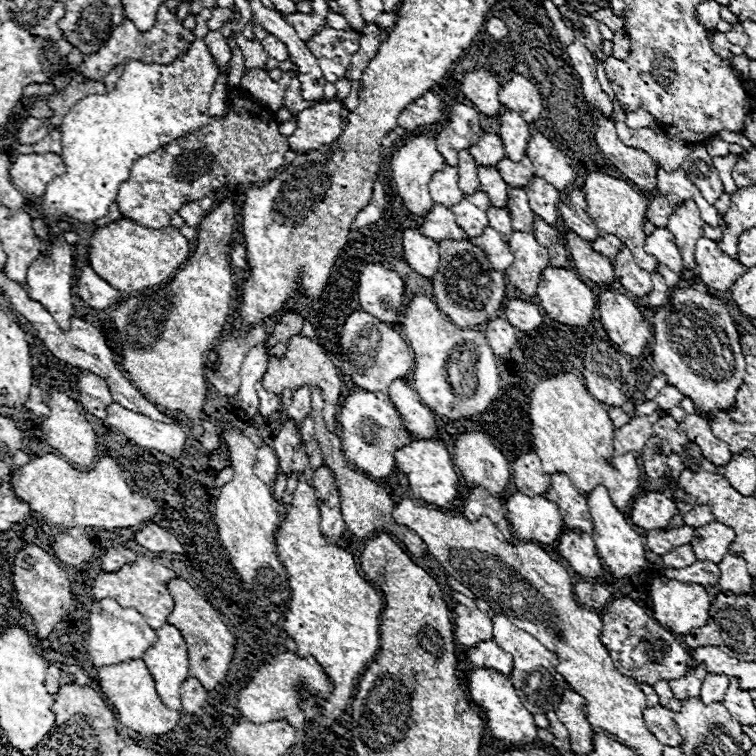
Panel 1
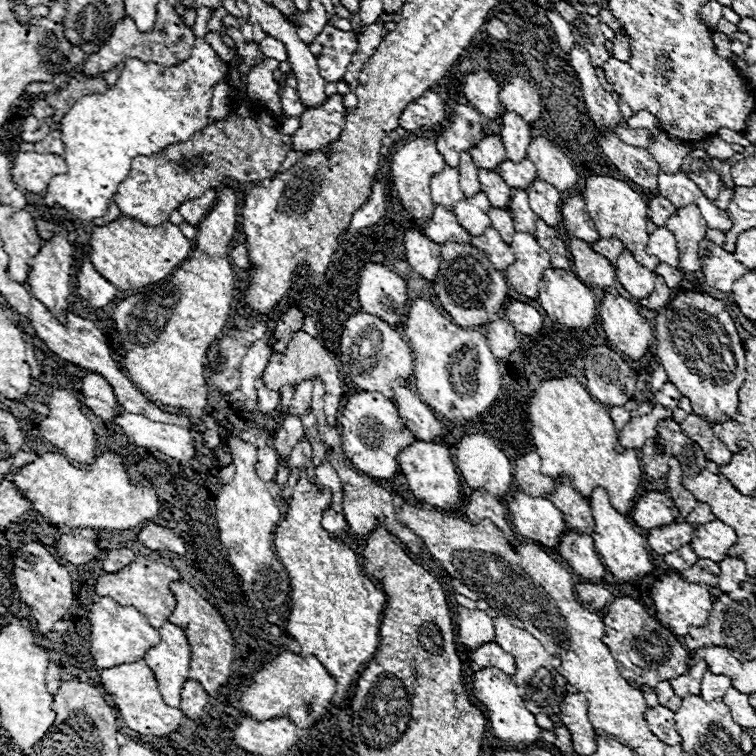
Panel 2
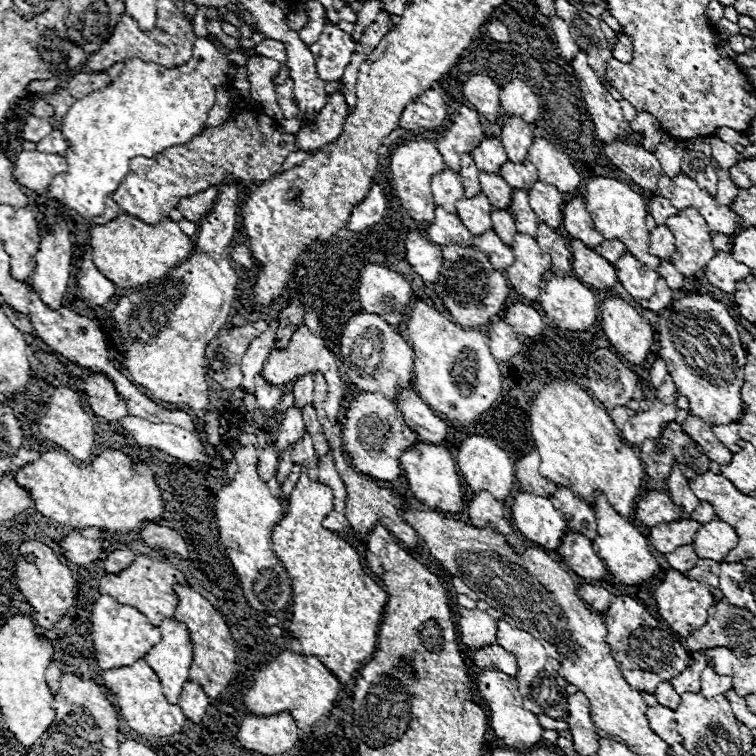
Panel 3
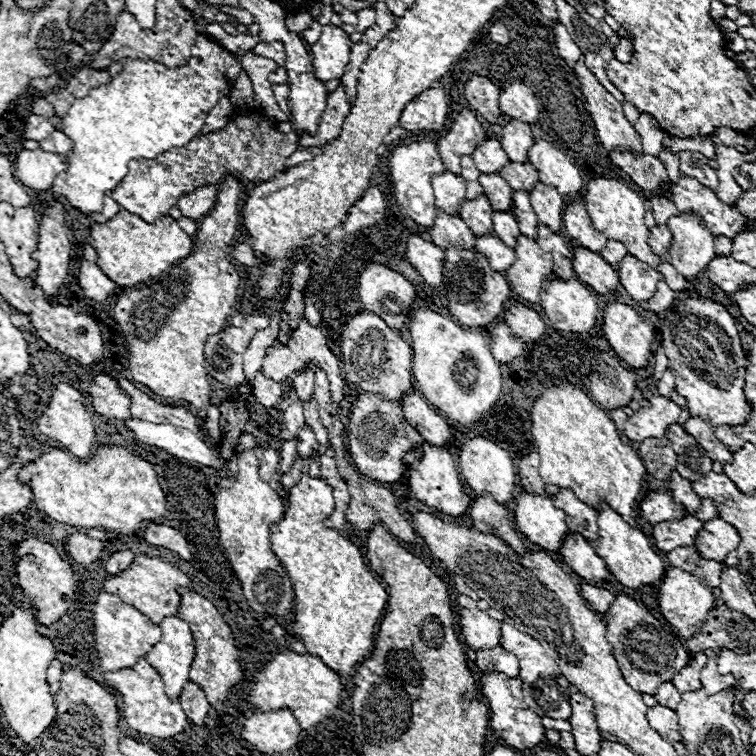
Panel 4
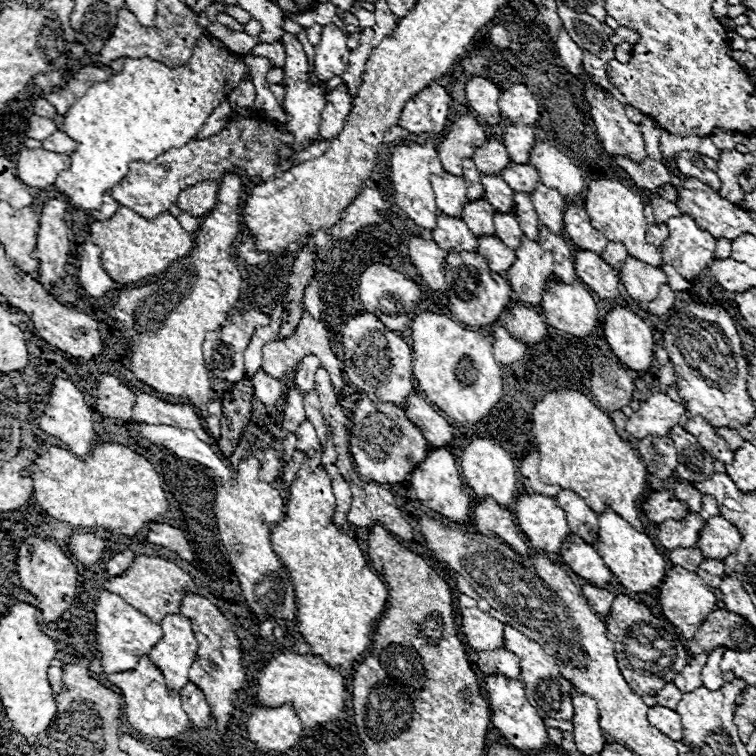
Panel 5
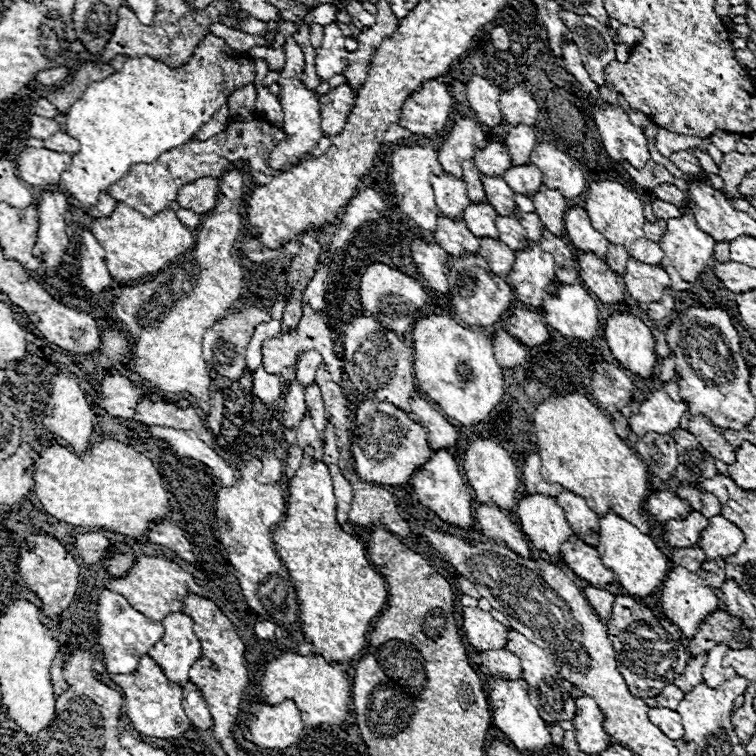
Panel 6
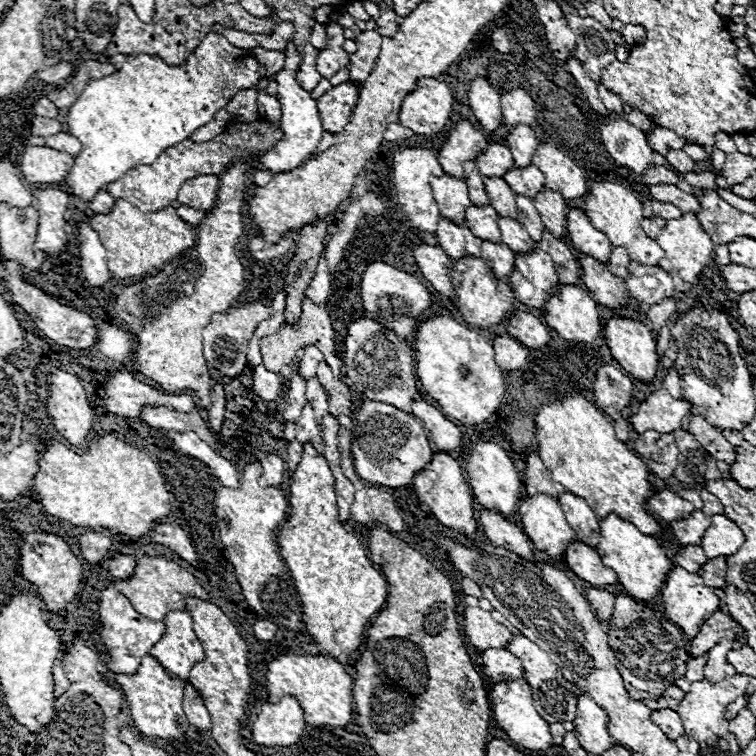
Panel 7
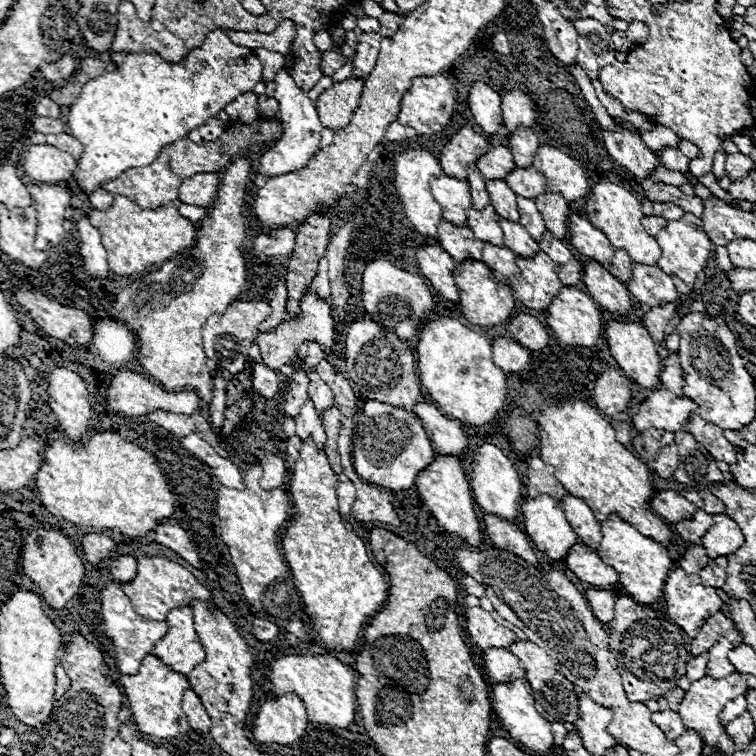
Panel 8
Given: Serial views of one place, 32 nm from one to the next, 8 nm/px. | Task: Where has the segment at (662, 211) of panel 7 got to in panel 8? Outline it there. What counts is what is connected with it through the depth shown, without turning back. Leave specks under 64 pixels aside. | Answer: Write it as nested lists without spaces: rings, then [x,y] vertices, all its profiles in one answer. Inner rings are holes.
[[[656,202],[654,204],[654,216],[662,216],[666,220],[678,220],[684,216],[684,210],[672,202]]]

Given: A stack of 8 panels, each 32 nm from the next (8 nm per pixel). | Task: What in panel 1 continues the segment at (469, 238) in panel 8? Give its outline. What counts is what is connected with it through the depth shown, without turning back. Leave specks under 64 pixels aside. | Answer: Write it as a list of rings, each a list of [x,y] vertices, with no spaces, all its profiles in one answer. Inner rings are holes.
[[[434,204],[432,210],[424,216],[424,222],[420,226],[420,232],[436,242],[440,240],[462,240],[468,238],[466,232],[456,224],[454,214],[442,206],[442,204]]]

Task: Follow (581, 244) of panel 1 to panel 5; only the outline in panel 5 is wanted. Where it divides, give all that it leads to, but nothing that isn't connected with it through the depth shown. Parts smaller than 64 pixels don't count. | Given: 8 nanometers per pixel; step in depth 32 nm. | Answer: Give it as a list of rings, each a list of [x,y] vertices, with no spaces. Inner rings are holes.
[[[578,248],[574,252],[574,268],[576,268],[578,278],[592,292],[596,292],[602,300],[616,300],[616,298],[620,298],[620,292],[618,292],[620,276],[598,254]]]

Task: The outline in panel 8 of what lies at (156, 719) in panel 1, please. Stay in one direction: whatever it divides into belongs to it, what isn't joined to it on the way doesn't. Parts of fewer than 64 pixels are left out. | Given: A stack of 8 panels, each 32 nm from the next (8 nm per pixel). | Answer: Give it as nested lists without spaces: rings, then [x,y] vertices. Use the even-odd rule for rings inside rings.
[[[148,654],[142,660],[140,672],[136,676],[120,674],[118,682],[124,688],[124,694],[128,698],[130,710],[132,710],[132,718],[134,718],[134,722],[142,734],[156,736],[156,738],[176,738],[176,736],[188,732],[190,726],[188,726],[186,714],[182,710],[182,694],[190,686],[186,676],[172,672],[156,656]]]

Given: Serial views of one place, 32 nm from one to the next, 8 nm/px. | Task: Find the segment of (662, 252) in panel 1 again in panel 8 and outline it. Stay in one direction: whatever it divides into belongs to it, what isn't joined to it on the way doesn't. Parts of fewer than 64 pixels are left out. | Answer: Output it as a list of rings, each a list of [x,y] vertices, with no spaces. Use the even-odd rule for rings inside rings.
[[[644,216],[642,226],[646,228],[646,232],[650,232],[650,236],[656,236],[666,226],[666,220],[662,220],[658,216]]]

